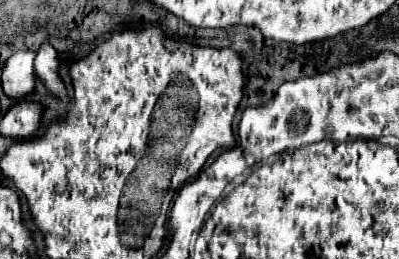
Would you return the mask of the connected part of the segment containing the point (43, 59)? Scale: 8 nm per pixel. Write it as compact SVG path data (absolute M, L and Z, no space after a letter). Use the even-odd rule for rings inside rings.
M43 43L37 51L37 57L35 57L35 67L37 67L37 75L39 79L47 85L47 89L51 89L59 99L63 101L69 101L67 93L65 93L65 85L61 83L59 75L57 75L57 69L59 69L59 59L57 59L57 51L49 45L49 43Z

